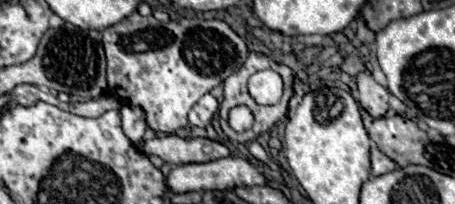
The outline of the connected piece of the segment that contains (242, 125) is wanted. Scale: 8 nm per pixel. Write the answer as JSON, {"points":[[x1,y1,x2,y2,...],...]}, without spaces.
{"points":[[236,107,230,111,230,127,236,131,246,131,252,125,254,117,246,107]]}

